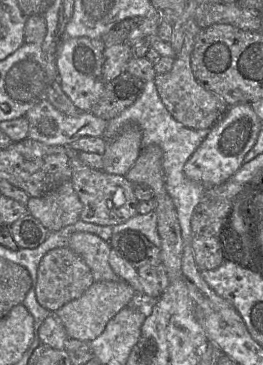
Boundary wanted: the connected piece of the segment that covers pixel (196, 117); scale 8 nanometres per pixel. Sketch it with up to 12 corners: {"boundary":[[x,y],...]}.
{"boundary":[[186,23],[172,69],[154,78],[169,113],[211,129],[228,109],[199,84],[191,55],[200,30]]}

